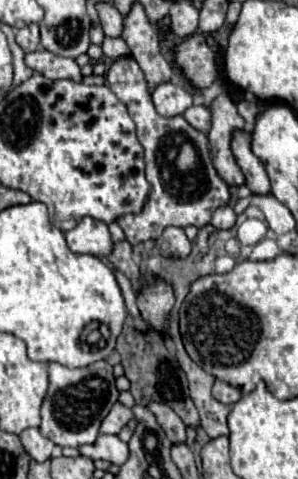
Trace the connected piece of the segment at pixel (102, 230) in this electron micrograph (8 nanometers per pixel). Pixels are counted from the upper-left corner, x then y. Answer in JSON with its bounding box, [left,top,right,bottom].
[64,217,112,257]

